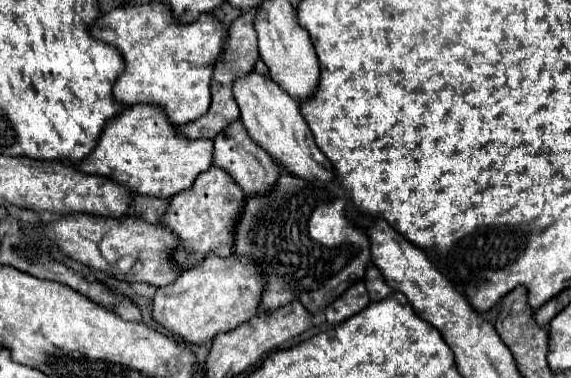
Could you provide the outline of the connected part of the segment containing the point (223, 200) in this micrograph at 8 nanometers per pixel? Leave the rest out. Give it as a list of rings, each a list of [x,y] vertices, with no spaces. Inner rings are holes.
[[[212,165],[196,179],[194,187],[182,191],[170,199],[170,207],[162,221],[172,233],[180,237],[180,247],[174,251],[178,263],[186,267],[194,267],[204,259],[208,251],[216,251],[220,257],[228,257],[232,253],[232,221],[240,217],[240,205],[244,205],[244,193],[236,185],[236,181],[228,175],[228,171]]]

